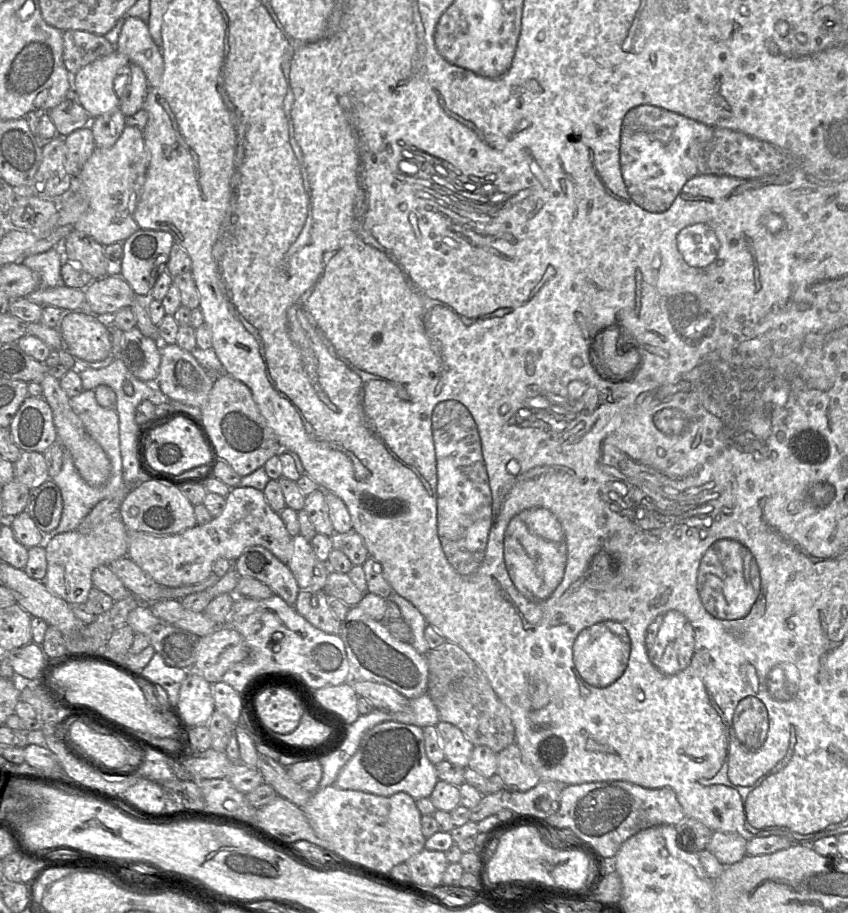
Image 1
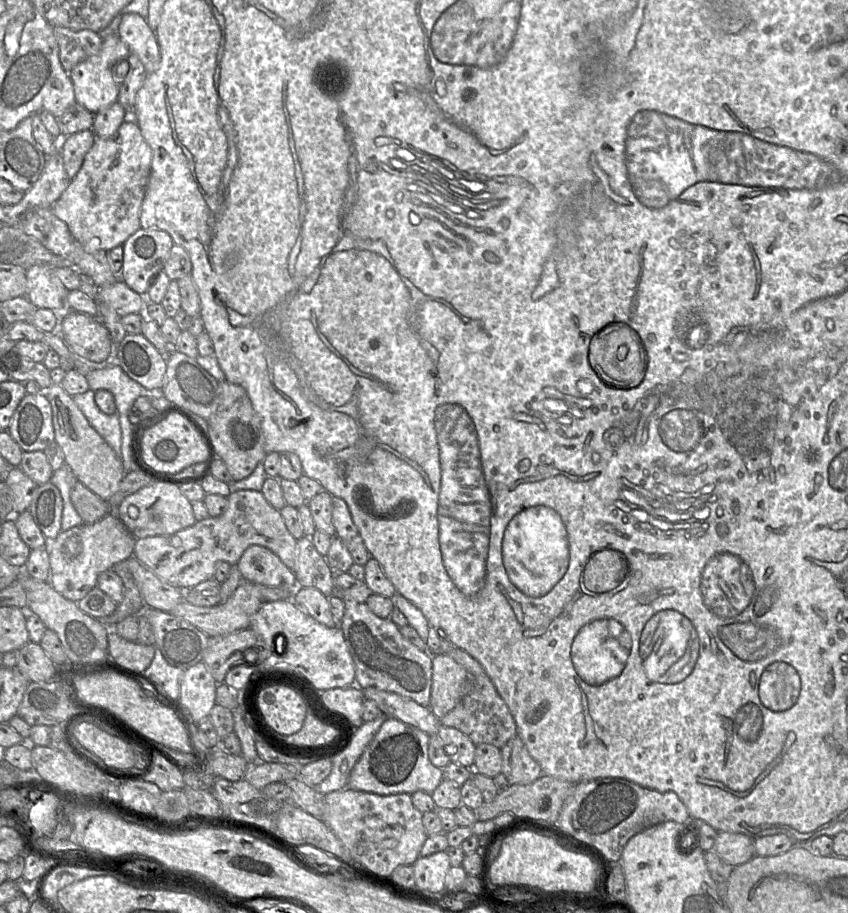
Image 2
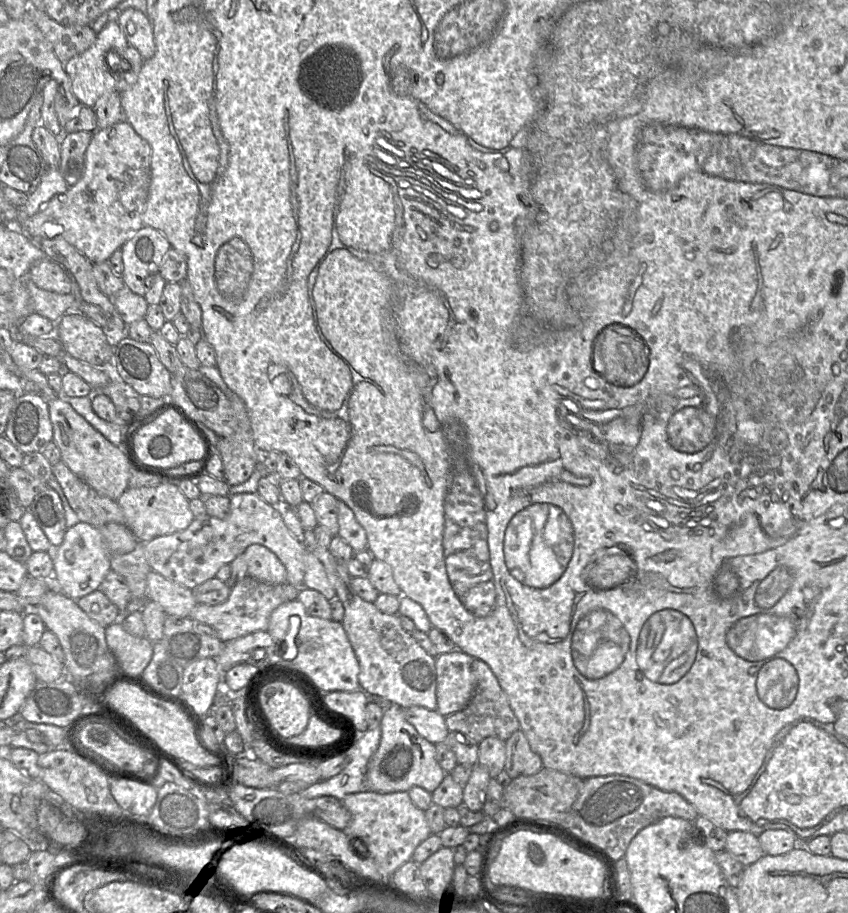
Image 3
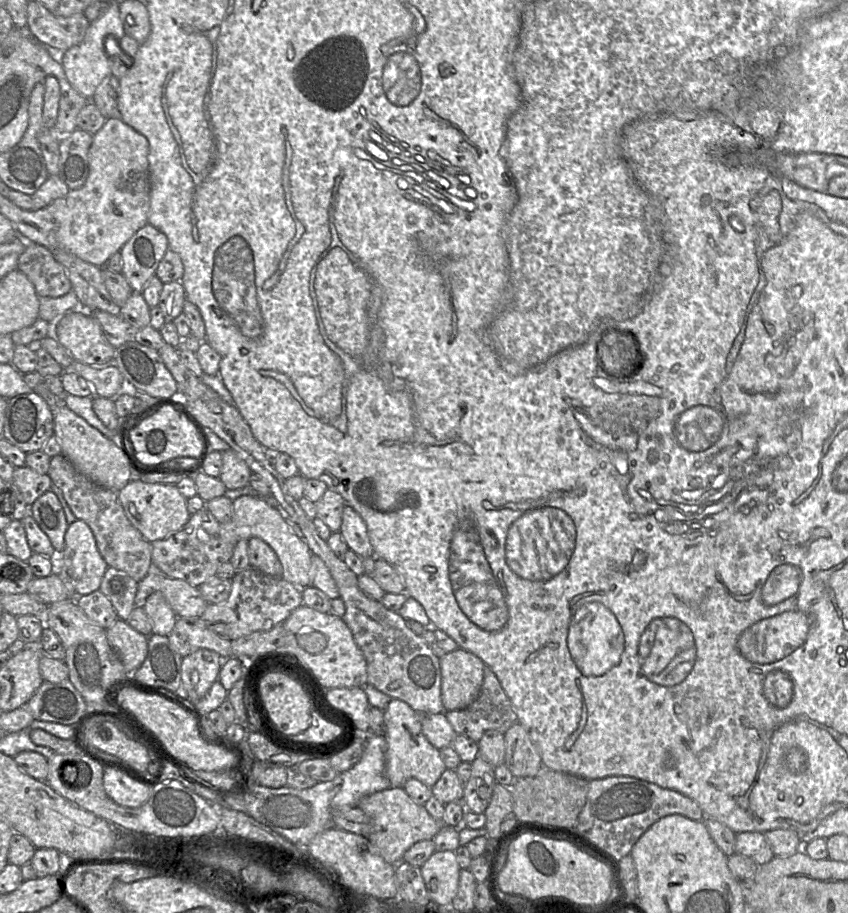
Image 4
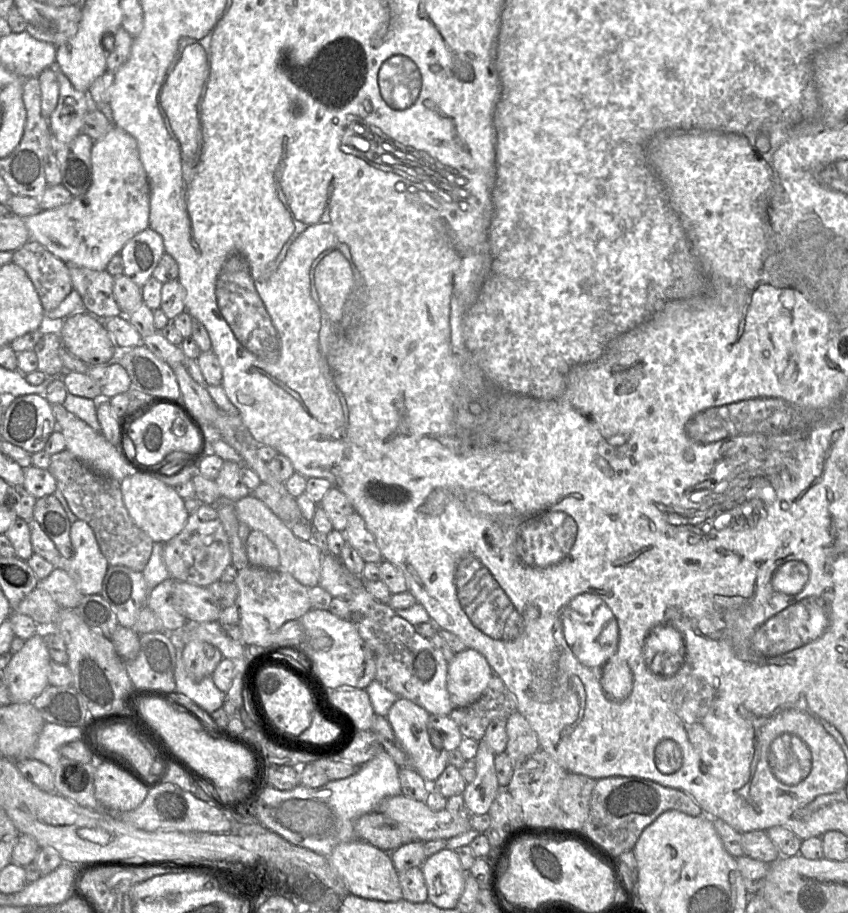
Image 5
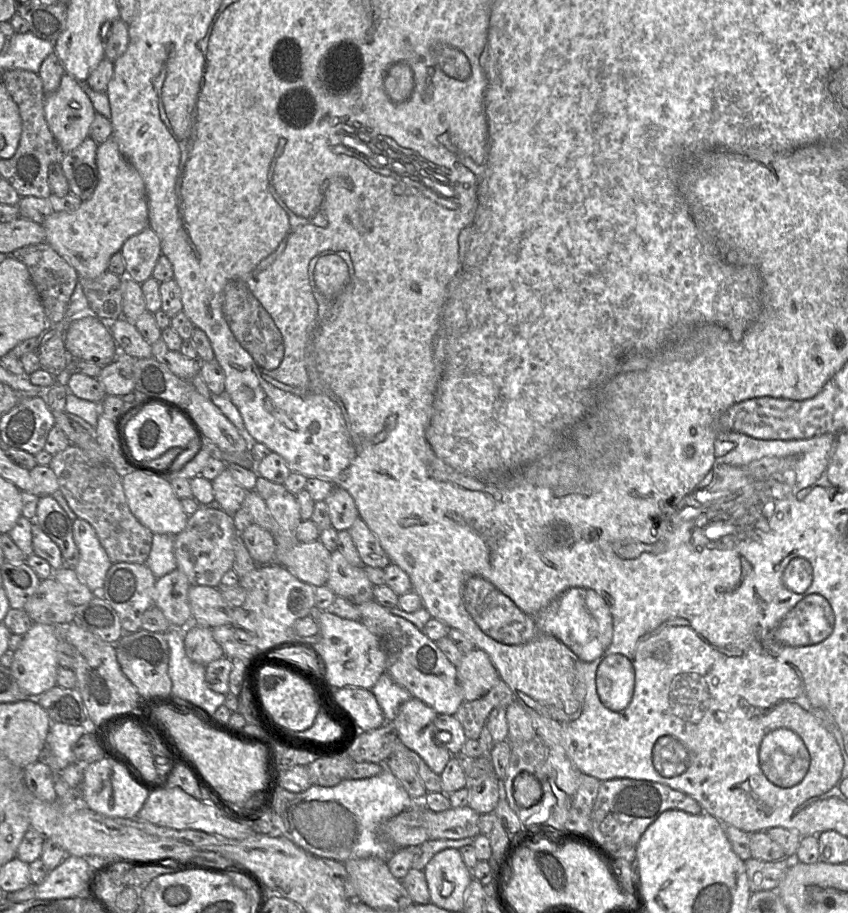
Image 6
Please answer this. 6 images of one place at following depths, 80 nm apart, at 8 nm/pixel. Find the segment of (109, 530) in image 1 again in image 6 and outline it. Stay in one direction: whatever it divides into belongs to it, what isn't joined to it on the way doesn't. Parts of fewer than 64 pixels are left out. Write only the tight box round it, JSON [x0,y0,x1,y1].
[72,518,113,595]

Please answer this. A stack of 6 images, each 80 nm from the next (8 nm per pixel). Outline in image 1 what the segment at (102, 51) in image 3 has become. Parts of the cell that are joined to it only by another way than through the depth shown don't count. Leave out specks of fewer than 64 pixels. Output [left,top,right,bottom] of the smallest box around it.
[72,50,129,118]

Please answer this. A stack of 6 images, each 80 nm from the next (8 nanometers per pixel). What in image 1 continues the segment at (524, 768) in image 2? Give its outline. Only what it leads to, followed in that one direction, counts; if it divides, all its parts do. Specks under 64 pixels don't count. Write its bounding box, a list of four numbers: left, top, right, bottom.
[497,742,540,791]

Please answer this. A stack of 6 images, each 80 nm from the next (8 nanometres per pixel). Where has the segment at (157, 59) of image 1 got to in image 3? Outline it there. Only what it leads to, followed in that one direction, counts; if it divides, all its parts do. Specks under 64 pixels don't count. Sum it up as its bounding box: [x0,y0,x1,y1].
[118,8,155,60]

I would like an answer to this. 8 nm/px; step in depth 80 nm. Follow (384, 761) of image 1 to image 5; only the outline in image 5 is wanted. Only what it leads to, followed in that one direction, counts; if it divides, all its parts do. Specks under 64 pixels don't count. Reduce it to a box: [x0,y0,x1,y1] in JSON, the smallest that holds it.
[386,698,448,784]

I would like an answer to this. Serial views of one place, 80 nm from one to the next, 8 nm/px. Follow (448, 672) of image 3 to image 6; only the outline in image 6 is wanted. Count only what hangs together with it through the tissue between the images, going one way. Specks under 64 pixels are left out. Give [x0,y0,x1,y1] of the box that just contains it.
[456,648,500,701]

